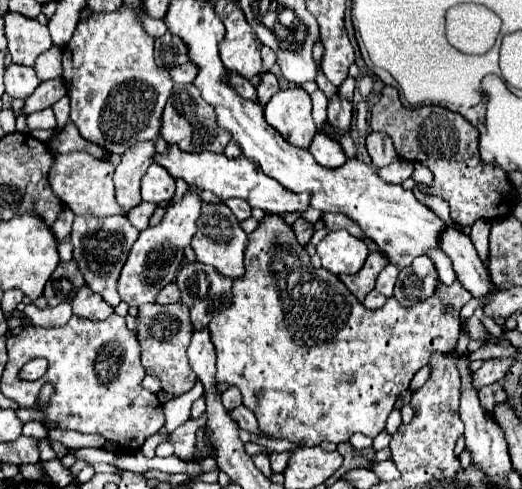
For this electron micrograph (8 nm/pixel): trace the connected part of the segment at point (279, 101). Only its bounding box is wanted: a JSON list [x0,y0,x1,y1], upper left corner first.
[264,86,316,148]

